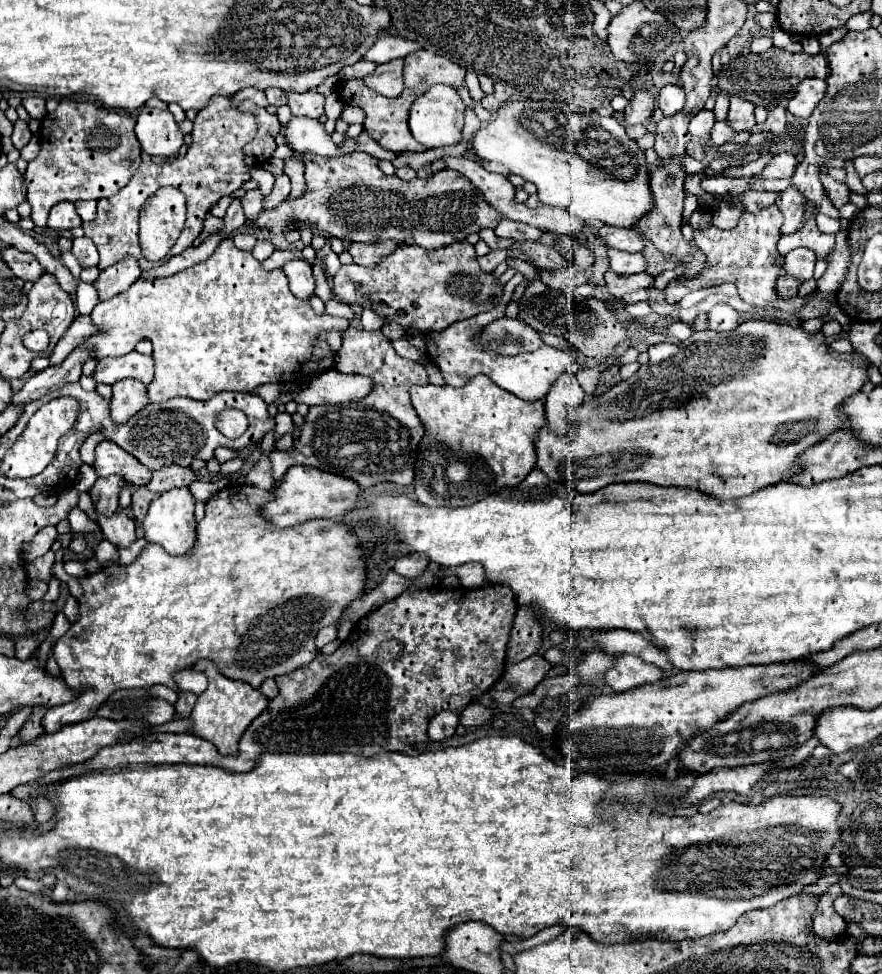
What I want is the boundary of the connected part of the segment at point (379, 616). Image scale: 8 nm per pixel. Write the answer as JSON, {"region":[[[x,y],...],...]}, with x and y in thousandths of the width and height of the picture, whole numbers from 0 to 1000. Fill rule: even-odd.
{"region":[[[550,600],[545,604],[507,604],[507,602],[489,602],[489,604],[461,604],[450,614],[432,620],[414,634],[409,634],[398,653],[375,671],[359,671],[357,678],[348,684],[334,686],[330,692],[321,692],[312,696],[316,704],[316,713],[305,721],[303,729],[287,739],[271,762],[269,776],[248,776],[239,762],[223,758],[219,754],[169,754],[146,762],[135,762],[130,766],[119,766],[108,774],[108,778],[74,786],[71,791],[62,791],[51,795],[44,805],[67,805],[83,797],[94,797],[99,793],[117,793],[126,789],[139,789],[146,784],[237,784],[248,786],[262,793],[280,793],[289,789],[294,776],[300,772],[396,772],[405,776],[425,776],[430,772],[457,772],[464,764],[484,762],[484,745],[491,735],[502,729],[514,729],[523,733],[536,719],[552,713],[561,700],[573,690],[573,665],[577,659],[577,649],[582,643],[582,634],[586,628],[584,610],[577,602]],[[437,657],[452,657],[459,667],[446,680],[437,680],[425,671],[427,663]]]}

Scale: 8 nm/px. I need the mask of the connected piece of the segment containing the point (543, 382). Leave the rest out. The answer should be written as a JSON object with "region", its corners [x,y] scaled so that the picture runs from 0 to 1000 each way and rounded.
{"region":[[[584,281],[584,285],[579,285],[575,292],[573,292],[573,302],[566,310],[566,314],[561,318],[554,318],[552,322],[541,322],[539,326],[532,326],[532,329],[523,329],[523,331],[516,331],[514,335],[507,335],[505,339],[498,339],[498,341],[482,341],[480,347],[482,347],[482,355],[484,355],[484,363],[489,368],[489,372],[493,376],[498,376],[505,392],[509,396],[516,396],[516,398],[523,398],[527,396],[539,384],[550,384],[554,386],[566,398],[584,405],[586,409],[595,411],[595,413],[611,413],[620,407],[622,398],[627,396],[627,392],[641,384],[645,380],[645,376],[650,374],[645,361],[634,361],[634,359],[627,359],[622,355],[616,355],[613,359],[609,361],[600,361],[600,363],[586,363],[586,366],[568,366],[568,363],[561,363],[561,361],[550,361],[548,357],[543,357],[539,351],[543,339],[548,339],[550,335],[554,335],[559,329],[566,329],[573,324],[573,318],[575,312],[579,310],[579,304],[582,304],[582,298],[593,290],[593,283],[591,281]]]}

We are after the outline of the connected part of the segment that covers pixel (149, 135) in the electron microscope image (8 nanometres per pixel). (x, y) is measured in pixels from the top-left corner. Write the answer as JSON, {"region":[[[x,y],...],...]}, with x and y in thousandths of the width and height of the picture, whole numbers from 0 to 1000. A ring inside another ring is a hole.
{"region":[[[162,111],[153,129],[160,152],[171,160],[196,160],[207,148],[207,136],[189,113]]]}

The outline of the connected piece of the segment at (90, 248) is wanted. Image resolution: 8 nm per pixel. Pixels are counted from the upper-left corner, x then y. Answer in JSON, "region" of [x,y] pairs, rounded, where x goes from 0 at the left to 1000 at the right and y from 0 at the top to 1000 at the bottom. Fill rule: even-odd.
{"region":[[[99,242],[85,244],[82,249],[83,263],[92,271],[92,275],[103,275],[103,273],[112,271],[112,259],[110,259],[108,251]]]}

